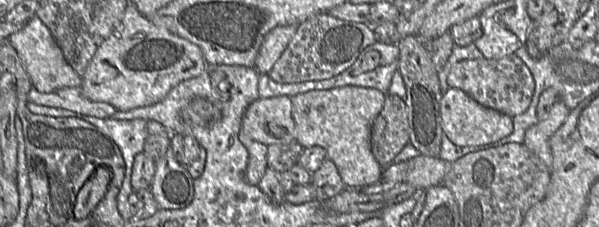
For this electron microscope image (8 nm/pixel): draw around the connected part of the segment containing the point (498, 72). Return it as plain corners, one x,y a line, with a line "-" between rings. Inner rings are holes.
516,54
501,59
466,59
455,63
447,75
450,88
461,89
479,104
514,117
524,113
532,100
535,82
527,65

